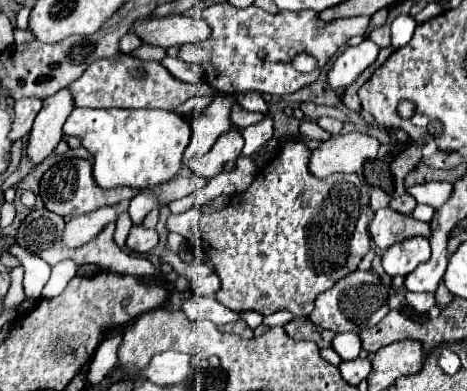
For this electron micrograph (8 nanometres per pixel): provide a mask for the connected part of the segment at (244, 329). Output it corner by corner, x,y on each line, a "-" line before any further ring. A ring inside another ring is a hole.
238,320
234,324
224,324
224,326
220,326
220,330
236,334
236,336
244,336
244,338
252,338
254,336
254,332
250,330
250,326
244,320

